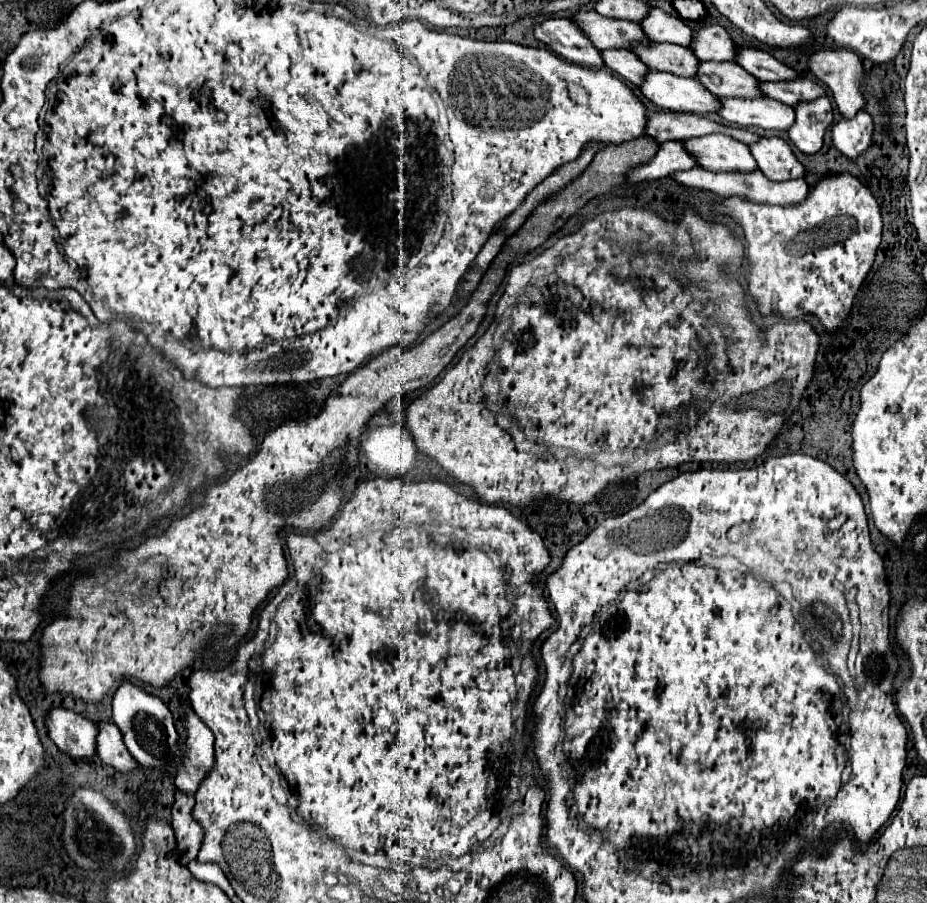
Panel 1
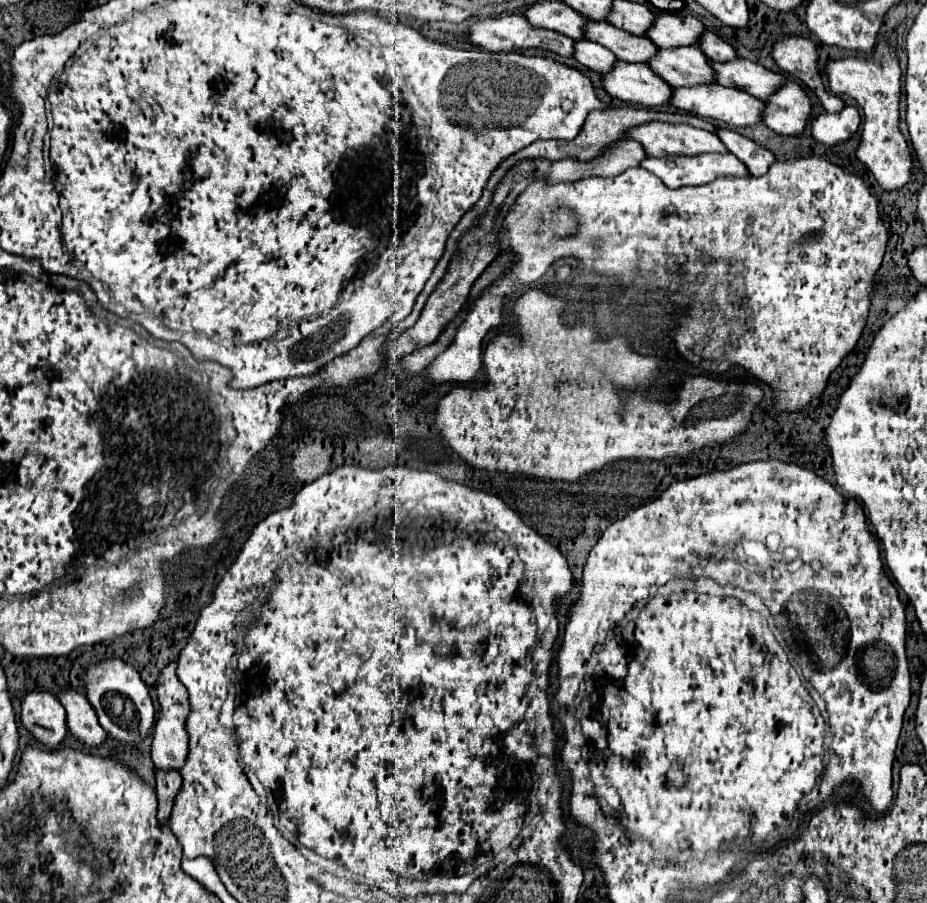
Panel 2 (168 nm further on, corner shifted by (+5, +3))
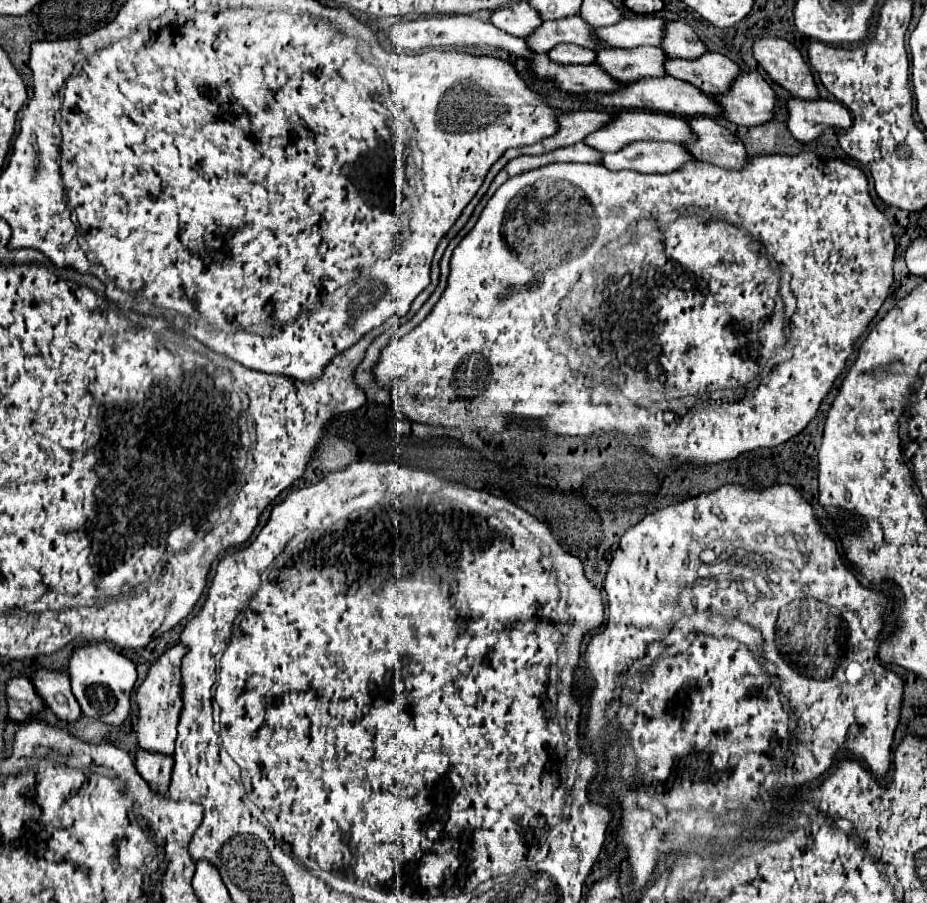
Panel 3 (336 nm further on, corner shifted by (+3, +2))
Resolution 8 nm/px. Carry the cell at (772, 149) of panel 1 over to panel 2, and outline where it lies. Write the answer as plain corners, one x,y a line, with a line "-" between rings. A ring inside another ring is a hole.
715,129
715,133
721,139
721,143
727,147
727,151
733,153
737,159
741,159
741,163
745,163
747,171
753,177
765,175
769,171
769,163
775,161
775,155
771,151
759,147
751,139
739,135
731,129

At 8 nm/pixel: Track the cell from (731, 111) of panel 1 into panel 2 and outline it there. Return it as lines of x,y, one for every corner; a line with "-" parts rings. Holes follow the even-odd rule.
703,83
697,87
677,87
673,89
673,97
669,99
669,105
689,113
697,115
701,119
715,119
723,121
731,127
747,127
761,121
761,111
765,107
763,101
753,99
753,95
745,95
745,91
735,91
731,87
721,87
719,83

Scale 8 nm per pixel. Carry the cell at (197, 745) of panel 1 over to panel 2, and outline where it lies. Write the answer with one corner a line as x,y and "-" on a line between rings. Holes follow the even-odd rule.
171,661
169,665
165,665
159,673
157,679
157,701
159,701
159,715
155,719
155,733
153,733
153,743
151,743
151,759
155,763
157,769
181,769
187,757
187,747
189,747
189,739
187,739
187,731
185,731
185,719
189,715
189,699
185,693
185,687
179,683
177,675
175,675
175,661

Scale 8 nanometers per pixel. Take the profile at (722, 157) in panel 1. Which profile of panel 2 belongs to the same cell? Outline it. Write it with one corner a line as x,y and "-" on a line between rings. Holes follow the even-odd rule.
649,121
631,127
625,139
633,139
645,147
645,155
701,155
701,153
727,153
725,145
711,131
687,127
687,123

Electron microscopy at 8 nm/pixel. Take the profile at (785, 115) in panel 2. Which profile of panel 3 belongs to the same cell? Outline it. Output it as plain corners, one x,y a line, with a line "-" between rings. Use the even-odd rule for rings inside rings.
743,72
731,92
715,96
725,106
725,118
739,126
761,126
773,120
779,98
773,86
757,72

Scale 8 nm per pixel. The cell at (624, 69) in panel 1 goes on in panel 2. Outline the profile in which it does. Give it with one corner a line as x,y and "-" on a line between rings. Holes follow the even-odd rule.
577,41
573,49
573,57
577,63
597,73
607,73
615,61
615,55
609,49
593,41

